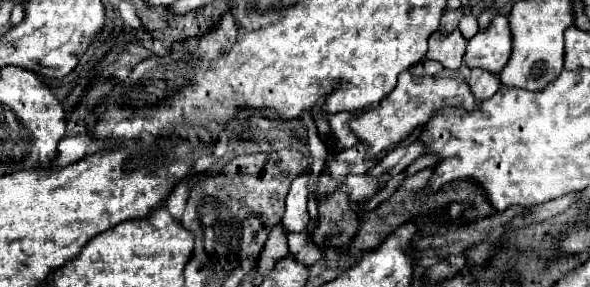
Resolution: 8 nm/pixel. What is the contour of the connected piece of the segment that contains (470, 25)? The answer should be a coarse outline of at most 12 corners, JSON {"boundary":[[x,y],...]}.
{"boundary":[[463,16],[461,34],[469,40],[477,34],[475,16]]}

